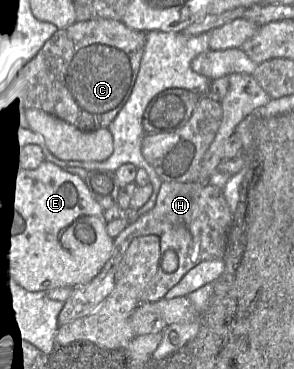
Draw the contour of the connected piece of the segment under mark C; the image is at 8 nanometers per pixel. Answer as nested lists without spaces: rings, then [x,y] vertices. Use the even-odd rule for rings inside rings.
[[[95,18],[88,21],[76,21],[64,29],[58,29],[51,38],[43,45],[36,57],[25,67],[18,79],[18,92],[25,112],[48,113],[62,119],[83,132],[96,131],[108,128],[119,111],[129,99],[135,84],[140,62],[143,56],[147,32],[136,31],[126,27],[123,22],[105,18]]]

